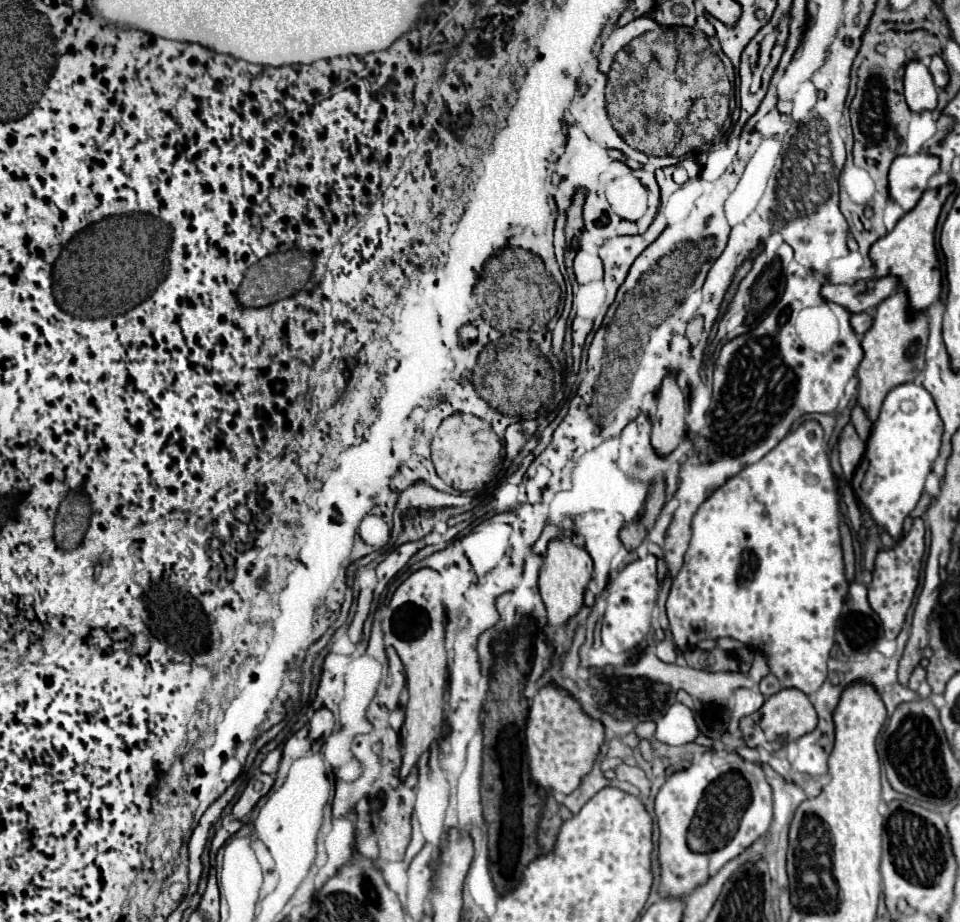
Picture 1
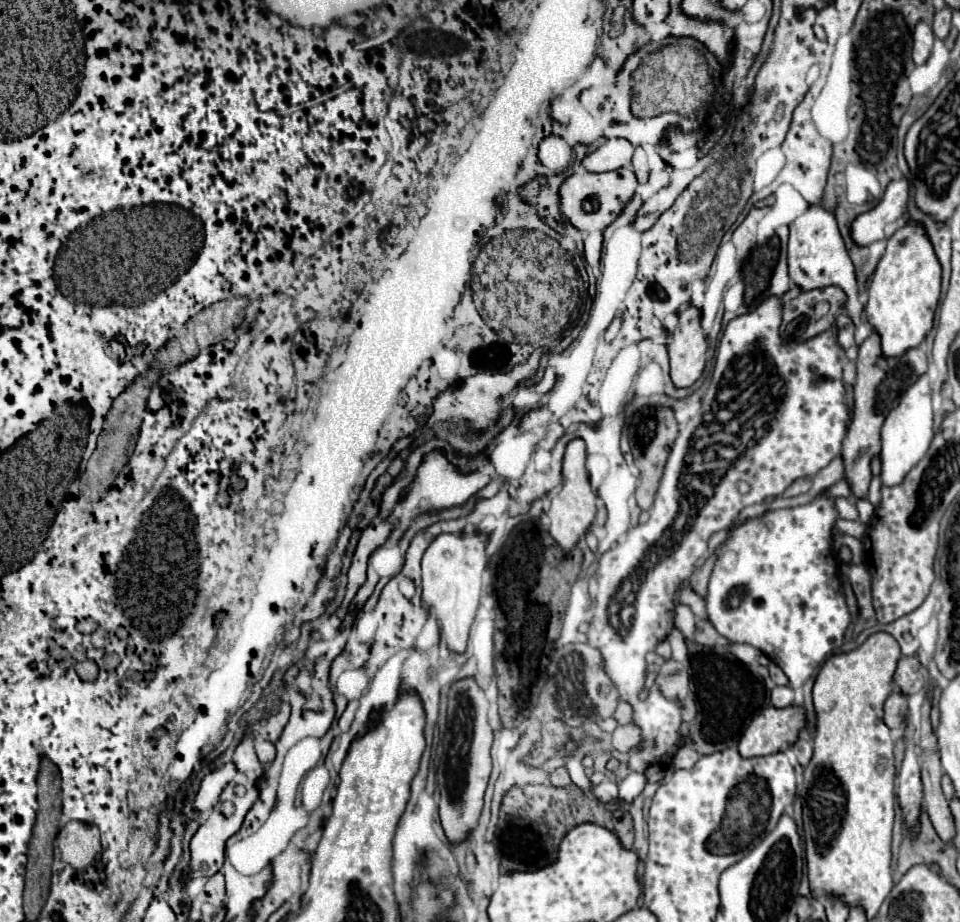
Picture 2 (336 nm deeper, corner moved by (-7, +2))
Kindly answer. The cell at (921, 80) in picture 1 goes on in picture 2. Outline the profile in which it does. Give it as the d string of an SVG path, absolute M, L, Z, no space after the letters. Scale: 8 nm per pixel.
M919 22L913 34L913 62L917 66L923 66L929 60L933 52L933 42L935 42L935 34L931 26L927 22Z

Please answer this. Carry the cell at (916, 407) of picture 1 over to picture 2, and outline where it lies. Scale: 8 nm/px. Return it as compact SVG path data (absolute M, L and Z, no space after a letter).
M921 376L901 398L901 402L887 414L881 430L881 480L885 486L899 486L905 474L921 462L925 450L929 450L933 440L933 410L931 410L931 386L925 376Z

